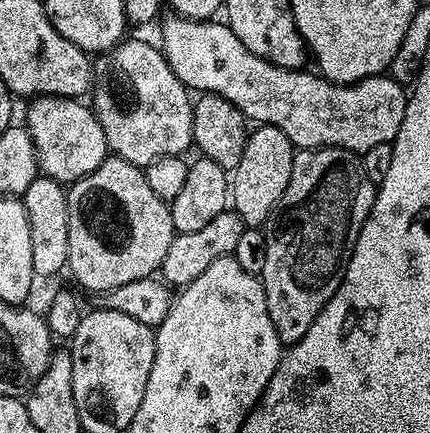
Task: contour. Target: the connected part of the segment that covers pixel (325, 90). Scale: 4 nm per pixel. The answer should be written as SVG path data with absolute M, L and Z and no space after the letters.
M213 21L213 47L166 47L163 54L186 87L197 93L218 95L231 101L245 114L246 120L253 122L254 119L254 124L281 129L297 149L341 147L354 153L373 151L384 143L392 144L405 125L407 91L388 74L373 75L359 83L338 85L312 70L309 72L309 69L277 67L271 61L251 53L251 49L247 49L247 45L243 45L243 41L239 41L232 29L221 21Z

